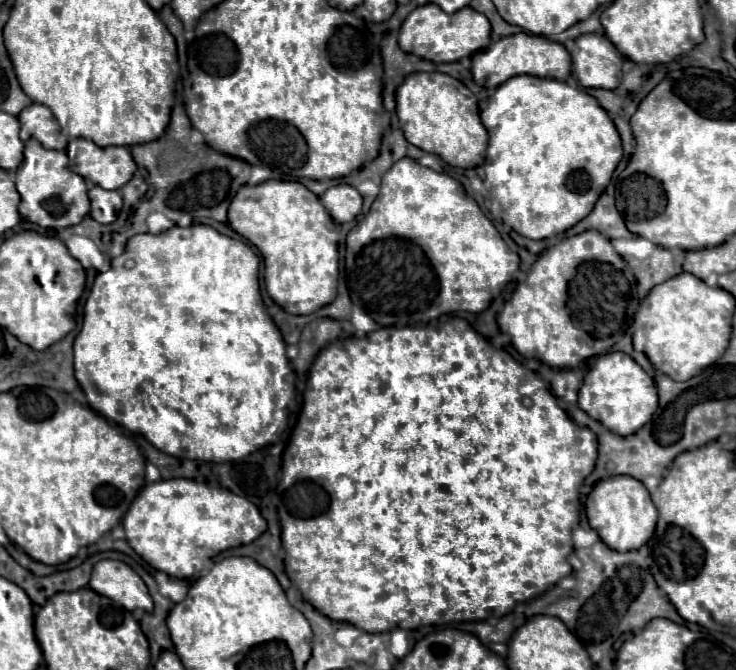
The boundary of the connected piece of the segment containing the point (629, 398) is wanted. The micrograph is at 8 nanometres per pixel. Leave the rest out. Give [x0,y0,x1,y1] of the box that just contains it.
[579,353,657,435]

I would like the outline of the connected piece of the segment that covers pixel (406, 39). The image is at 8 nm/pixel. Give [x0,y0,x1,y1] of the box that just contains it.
[399,3,491,63]

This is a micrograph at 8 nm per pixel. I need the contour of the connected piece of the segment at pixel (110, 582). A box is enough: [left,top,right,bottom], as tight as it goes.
[89,559,153,611]

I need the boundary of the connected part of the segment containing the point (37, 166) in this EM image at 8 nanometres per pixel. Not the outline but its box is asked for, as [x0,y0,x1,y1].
[15,139,91,229]

